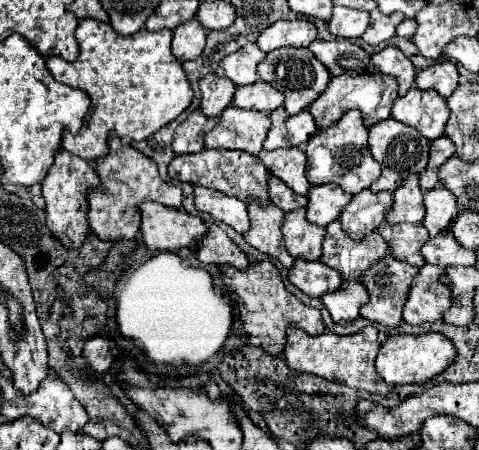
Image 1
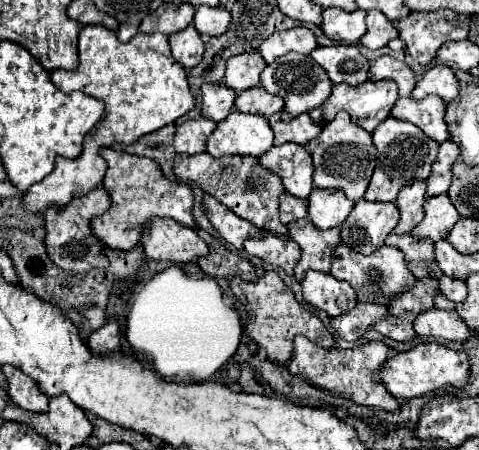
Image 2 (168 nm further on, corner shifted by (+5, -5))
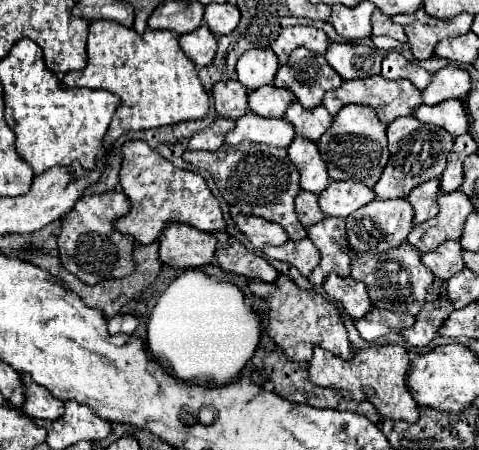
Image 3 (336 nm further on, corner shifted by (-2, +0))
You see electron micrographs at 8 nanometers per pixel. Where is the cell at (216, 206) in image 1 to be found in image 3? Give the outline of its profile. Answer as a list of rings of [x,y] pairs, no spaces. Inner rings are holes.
[[[235,214],[233,222],[239,228],[239,232],[243,232],[257,250],[261,250],[265,244],[279,246],[287,242],[287,232],[279,224],[267,222],[265,218]]]

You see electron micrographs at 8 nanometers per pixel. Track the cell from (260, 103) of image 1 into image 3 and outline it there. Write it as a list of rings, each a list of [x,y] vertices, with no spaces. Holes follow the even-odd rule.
[[[267,84],[249,92],[249,110],[265,118],[283,118],[287,106],[293,100],[295,96],[289,90]]]

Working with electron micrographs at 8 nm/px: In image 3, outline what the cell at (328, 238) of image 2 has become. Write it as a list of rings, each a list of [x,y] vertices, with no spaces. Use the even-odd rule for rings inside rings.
[[[325,216],[321,222],[307,226],[307,238],[313,240],[321,254],[321,262],[309,274],[309,282],[321,286],[329,272],[335,272],[343,278],[349,276],[349,244],[345,234],[345,220],[343,218],[329,218]]]

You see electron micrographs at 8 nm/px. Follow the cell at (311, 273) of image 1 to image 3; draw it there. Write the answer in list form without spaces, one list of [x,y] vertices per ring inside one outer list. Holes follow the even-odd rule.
[[[329,274],[323,282],[323,288],[327,296],[337,302],[345,314],[351,318],[361,318],[371,308],[371,300],[367,296],[367,290],[361,282],[353,278],[341,278],[335,274]]]

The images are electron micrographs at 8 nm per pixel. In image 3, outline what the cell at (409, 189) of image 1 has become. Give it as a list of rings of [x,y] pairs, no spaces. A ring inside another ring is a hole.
[[[429,180],[411,190],[407,200],[415,210],[415,224],[421,224],[437,214],[437,194],[439,194],[439,180]]]

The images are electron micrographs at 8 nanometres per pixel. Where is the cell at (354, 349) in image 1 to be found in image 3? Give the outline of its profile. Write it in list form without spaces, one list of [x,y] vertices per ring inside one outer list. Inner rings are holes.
[[[385,344],[385,346],[373,346],[373,348],[361,348],[353,354],[353,358],[343,360],[333,356],[331,352],[315,346],[313,358],[309,360],[309,380],[315,386],[333,388],[333,390],[345,390],[345,396],[351,400],[369,400],[383,416],[389,416],[393,420],[405,420],[405,422],[417,422],[417,402],[407,390],[405,374],[409,370],[409,354],[405,346],[399,344]]]

